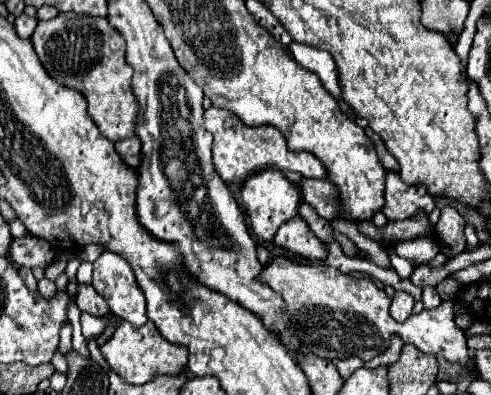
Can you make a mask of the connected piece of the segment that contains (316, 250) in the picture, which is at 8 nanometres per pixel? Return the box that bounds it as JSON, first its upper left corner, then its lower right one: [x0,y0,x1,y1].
[273,217,327,261]

